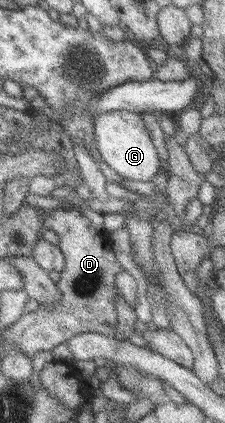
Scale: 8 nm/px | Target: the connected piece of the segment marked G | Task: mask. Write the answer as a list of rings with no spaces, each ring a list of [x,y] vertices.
[[[128,110],[102,112],[94,117],[94,134],[101,159],[121,177],[150,182],[161,170],[163,163],[140,114]]]

